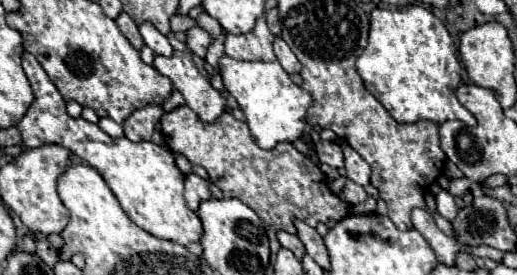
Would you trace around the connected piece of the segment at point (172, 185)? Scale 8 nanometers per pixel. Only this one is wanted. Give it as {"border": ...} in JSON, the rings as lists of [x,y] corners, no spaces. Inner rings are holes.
{"border":[[[23,53],[21,57],[23,71],[31,83],[35,101],[31,103],[29,111],[17,125],[21,131],[25,147],[39,147],[43,143],[57,143],[65,149],[79,155],[83,161],[87,161],[91,167],[99,171],[99,175],[105,179],[113,195],[117,197],[119,205],[127,213],[127,217],[137,223],[147,233],[169,239],[181,245],[199,241],[203,235],[201,219],[195,211],[191,211],[185,205],[183,199],[183,179],[185,175],[179,171],[175,163],[175,155],[169,147],[157,145],[151,141],[139,141],[133,143],[127,137],[113,139],[105,131],[99,129],[99,125],[85,121],[83,117],[69,117],[65,111],[65,101],[59,95],[57,87],[51,83],[39,61],[31,53]]]}

